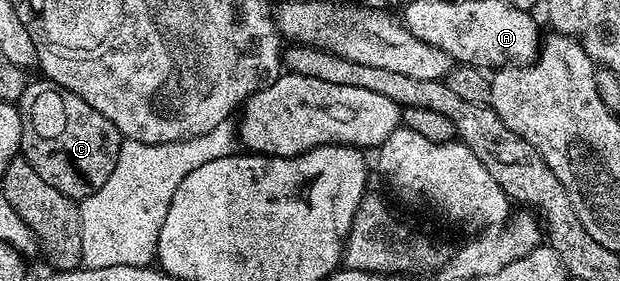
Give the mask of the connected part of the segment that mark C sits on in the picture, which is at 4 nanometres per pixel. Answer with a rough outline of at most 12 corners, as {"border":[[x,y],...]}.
{"border":[[45,78],[16,102],[21,155],[80,202],[112,174],[123,137]]}

